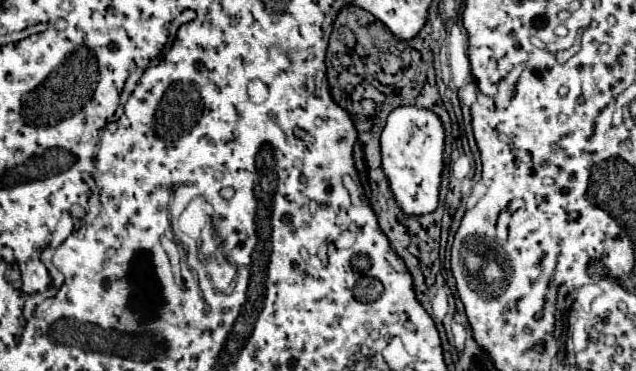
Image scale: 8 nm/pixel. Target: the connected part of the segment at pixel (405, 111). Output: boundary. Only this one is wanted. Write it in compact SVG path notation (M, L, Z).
M396 107L380 135L384 173L394 201L406 215L428 215L438 207L438 181L444 169L444 127L436 113L418 107Z

